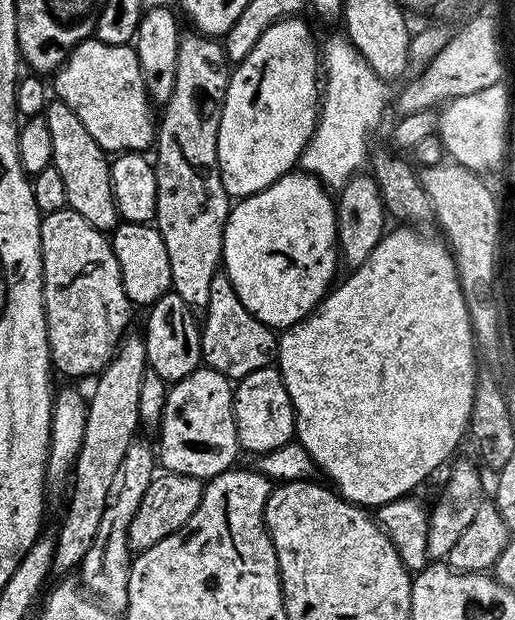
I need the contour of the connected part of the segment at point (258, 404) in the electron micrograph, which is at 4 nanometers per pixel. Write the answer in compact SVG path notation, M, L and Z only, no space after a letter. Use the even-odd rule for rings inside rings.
M275 365L263 366L239 379L232 392L232 407L241 451L249 450L252 456L259 456L274 452L274 448L282 448L287 442L293 441L296 413Z

